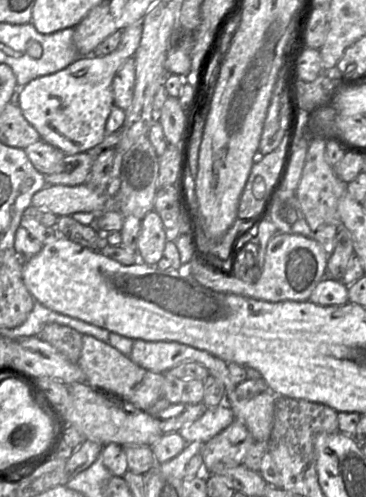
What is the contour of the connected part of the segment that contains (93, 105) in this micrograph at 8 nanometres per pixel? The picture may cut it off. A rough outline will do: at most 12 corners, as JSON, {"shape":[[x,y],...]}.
{"shape":[[142,22],[110,54],[79,56],[20,87],[41,140],[66,155],[103,141],[113,78]]}

